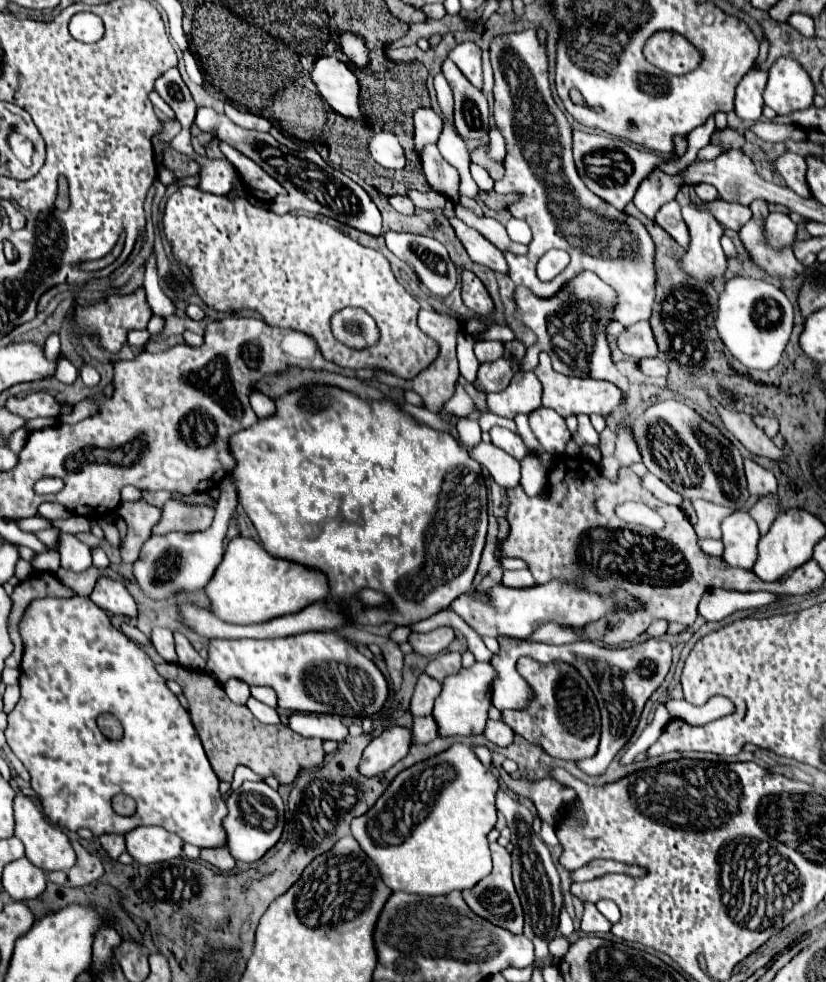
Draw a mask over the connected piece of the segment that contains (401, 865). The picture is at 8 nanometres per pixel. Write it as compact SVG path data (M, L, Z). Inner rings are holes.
M454 743L448 751L412 765L410 769L398 773L390 787L382 793L376 805L352 819L352 837L360 843L360 849L376 863L384 885L392 891L416 893L416 895L448 895L450 891L470 889L480 879L492 871L492 859L486 835L496 825L496 803L494 795L498 791L496 775L484 767L474 751L462 743ZM422 795L436 795L434 805L422 819Z

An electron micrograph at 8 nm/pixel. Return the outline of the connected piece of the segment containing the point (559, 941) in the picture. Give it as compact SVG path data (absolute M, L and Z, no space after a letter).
M556 937L553 940L548 942L548 948L549 952L552 955L552 957L558 957L559 959L562 959L565 954L563 954L568 947L568 943L565 937Z

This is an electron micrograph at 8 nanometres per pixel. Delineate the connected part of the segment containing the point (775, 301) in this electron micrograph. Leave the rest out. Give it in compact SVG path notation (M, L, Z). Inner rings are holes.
M732 277L726 281L724 291L720 293L716 329L724 345L738 361L750 369L766 371L780 361L794 327L794 313L796 307L776 285L762 279Z

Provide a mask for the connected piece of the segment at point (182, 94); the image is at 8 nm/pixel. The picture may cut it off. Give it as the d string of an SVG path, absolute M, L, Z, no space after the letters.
M170 69L162 77L158 77L154 89L174 109L176 119L182 123L182 129L190 129L196 117L196 103L178 69Z

